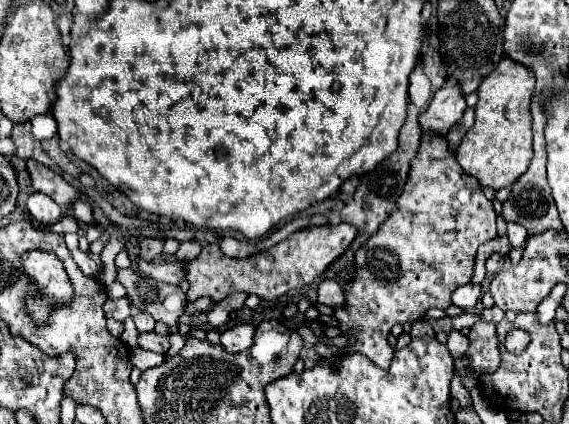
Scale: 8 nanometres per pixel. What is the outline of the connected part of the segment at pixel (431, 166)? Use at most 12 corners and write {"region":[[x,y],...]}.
{"region":[[423,133],[335,309],[387,371],[397,323],[447,309],[497,237],[493,203]]}

